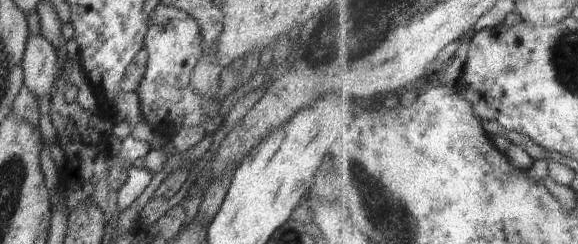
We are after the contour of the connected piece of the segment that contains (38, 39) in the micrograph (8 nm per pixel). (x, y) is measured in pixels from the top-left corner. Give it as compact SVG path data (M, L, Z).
M30 33L22 59L23 85L34 95L51 97L60 67L52 44L41 34Z

